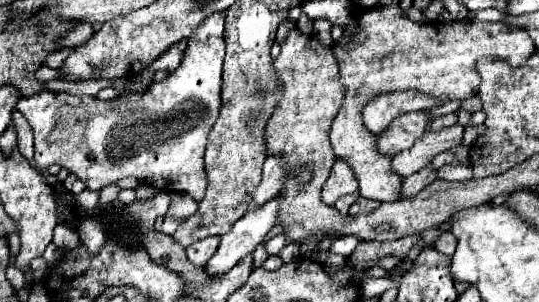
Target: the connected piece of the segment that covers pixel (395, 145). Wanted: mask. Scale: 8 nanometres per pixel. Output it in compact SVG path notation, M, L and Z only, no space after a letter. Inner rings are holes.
M414 111L404 113L396 117L386 131L376 135L376 147L382 155L396 155L402 149L408 149L428 127L428 115L426 111Z

